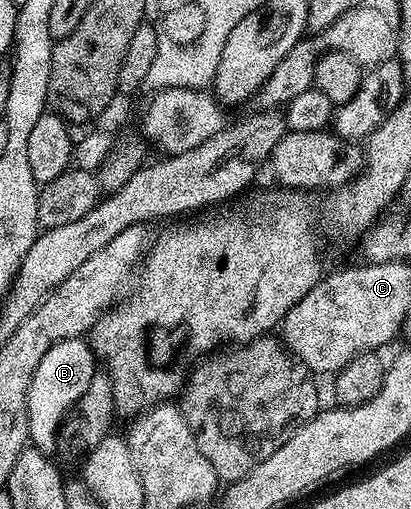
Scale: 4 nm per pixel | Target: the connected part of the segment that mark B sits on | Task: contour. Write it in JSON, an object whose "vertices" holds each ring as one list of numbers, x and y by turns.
{"vertices":[[83,337,63,339,46,350,45,357,38,362,27,394,28,435,31,447,51,457,57,453,60,424,83,391,90,386,90,381,97,371,98,358,91,343]]}

